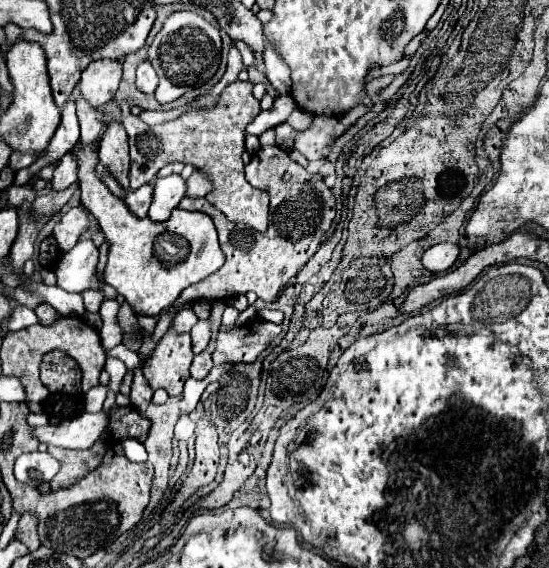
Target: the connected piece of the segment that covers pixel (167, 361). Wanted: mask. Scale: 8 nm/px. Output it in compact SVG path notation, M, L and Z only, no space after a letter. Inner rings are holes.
M169 327L153 357L143 367L145 379L153 389L163 387L169 395L181 395L193 357L190 334L177 335L173 327Z

